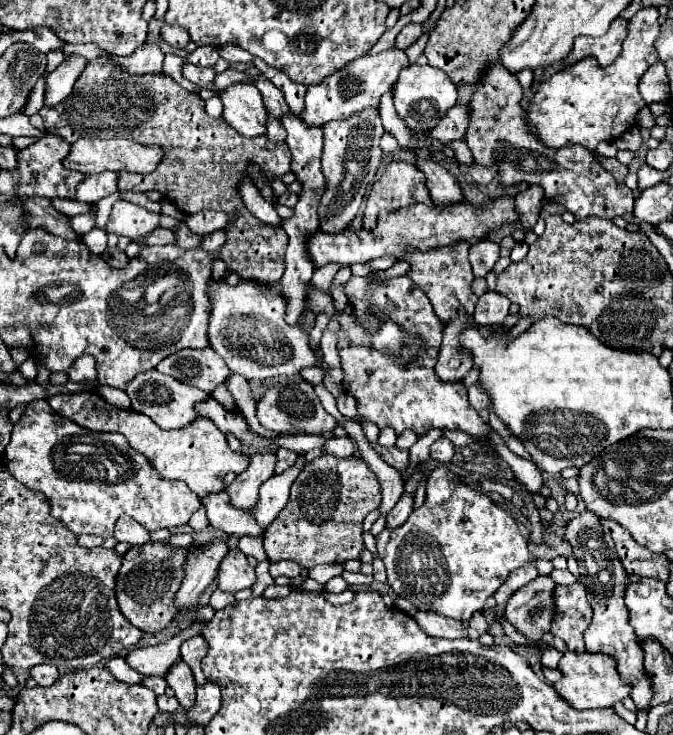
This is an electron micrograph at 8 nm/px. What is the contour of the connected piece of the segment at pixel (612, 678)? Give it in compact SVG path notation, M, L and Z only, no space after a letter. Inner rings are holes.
M554 637L554 647L562 651L562 659L558 669L564 673L564 679L554 683L554 689L572 705L578 709L594 709L594 707L614 707L624 697L630 695L632 683L624 681L620 671L616 669L616 661L610 655L602 653L570 653L562 639Z

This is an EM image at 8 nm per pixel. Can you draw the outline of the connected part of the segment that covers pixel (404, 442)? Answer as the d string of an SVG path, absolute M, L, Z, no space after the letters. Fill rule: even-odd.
M406 430L402 435L398 435L396 447L398 447L398 449L402 449L402 451L408 451L408 449L416 443L416 439L418 439L418 437L416 437L412 431Z

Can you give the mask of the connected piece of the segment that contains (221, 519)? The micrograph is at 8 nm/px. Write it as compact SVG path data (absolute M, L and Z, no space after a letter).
M226 491L208 493L202 497L202 505L206 507L208 521L212 527L226 531L226 535L260 535L262 529L254 521L248 511L234 511L230 507L230 499Z

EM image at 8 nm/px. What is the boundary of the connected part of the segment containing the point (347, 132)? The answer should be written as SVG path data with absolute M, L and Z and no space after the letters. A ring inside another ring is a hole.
M378 109L362 111L352 115L346 121L330 121L322 127L324 131L324 153L322 153L322 173L326 177L324 193L320 195L318 217L320 229L324 233L340 233L346 231L352 219L358 213L360 201L366 195L368 183L374 181L376 171L382 163L380 137L384 133L382 121L378 119Z

